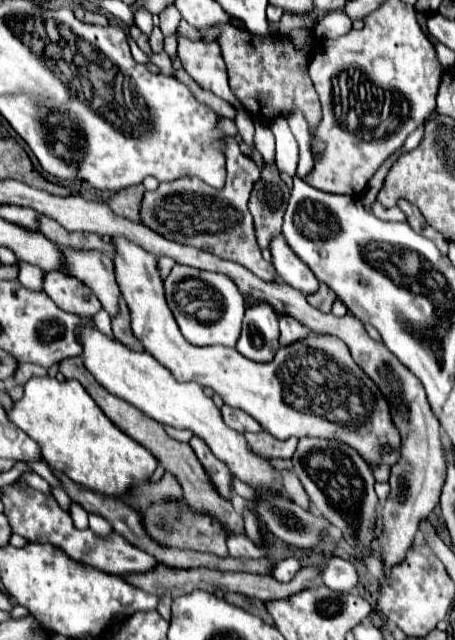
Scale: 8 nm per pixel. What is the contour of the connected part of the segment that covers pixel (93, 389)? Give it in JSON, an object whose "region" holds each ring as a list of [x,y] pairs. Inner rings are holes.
{"region":[[[81,357],[63,359],[59,363],[59,369],[65,375],[65,379],[77,379],[87,389],[87,393],[97,401],[97,405],[103,409],[103,413],[107,413],[107,417],[111,417],[111,421],[115,421],[115,425],[119,425],[119,429],[123,429],[123,433],[127,433],[129,437],[135,437],[135,441],[143,443],[145,449],[151,449],[151,453],[155,453],[155,457],[159,457],[159,465],[163,465],[167,471],[171,471],[179,479],[179,483],[183,487],[185,501],[191,505],[191,509],[201,511],[201,513],[213,513],[227,527],[227,533],[231,533],[231,535],[233,533],[243,533],[243,517],[233,509],[233,505],[229,501],[219,497],[219,493],[211,485],[205,469],[197,461],[189,443],[181,443],[177,439],[171,439],[165,433],[163,425],[159,425],[157,421],[151,421],[151,417],[147,417],[145,413],[139,413],[139,409],[127,405],[127,401],[123,401],[123,399],[111,395],[107,389],[103,389],[103,385],[99,385],[95,381],[95,377],[91,377],[91,373],[87,373],[87,367],[83,365]]]}

